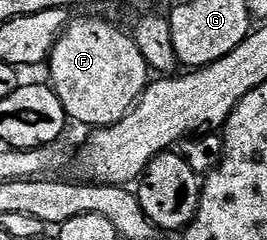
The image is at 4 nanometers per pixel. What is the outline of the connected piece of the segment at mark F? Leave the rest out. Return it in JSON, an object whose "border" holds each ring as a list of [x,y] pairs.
{"border":[[[74,19],[66,24],[62,36],[50,50],[48,68],[54,92],[60,97],[67,116],[78,123],[83,123],[86,129],[110,127],[129,113],[142,97],[148,82],[148,68],[144,57],[140,57],[140,49],[136,49],[133,38],[126,35],[118,27],[105,23],[102,19]]]}

